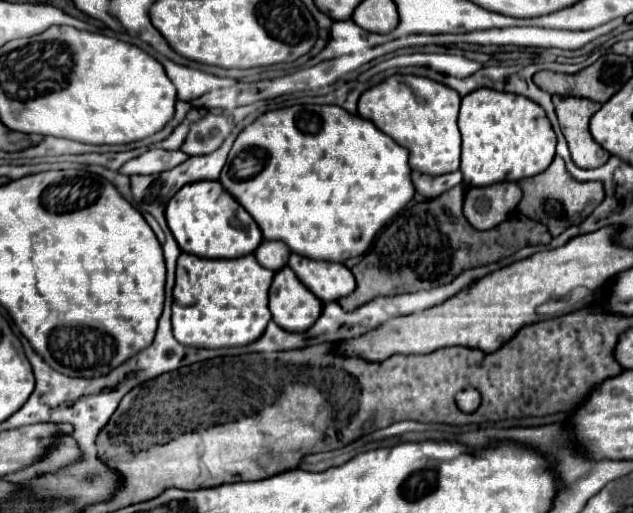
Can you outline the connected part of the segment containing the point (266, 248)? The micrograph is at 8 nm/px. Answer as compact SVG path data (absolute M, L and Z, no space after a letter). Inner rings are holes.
M262 241L262 245L254 251L254 257L258 259L258 263L272 271L282 269L288 263L288 255L290 255L290 249L286 249L282 241Z

